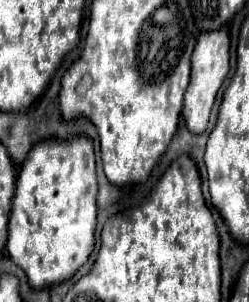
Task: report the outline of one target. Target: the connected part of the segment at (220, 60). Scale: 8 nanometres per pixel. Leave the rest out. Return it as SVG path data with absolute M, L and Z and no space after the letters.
M225 28L213 30L213 32L203 32L197 38L193 56L191 56L191 80L189 88L183 100L183 118L187 122L187 128L193 134L201 134L207 128L209 122L209 112L213 108L215 96L229 72L229 34Z

